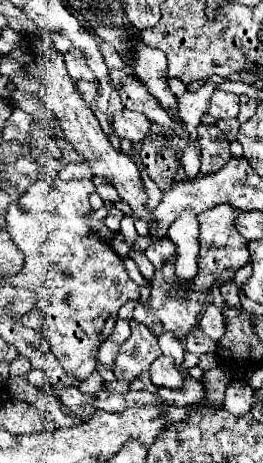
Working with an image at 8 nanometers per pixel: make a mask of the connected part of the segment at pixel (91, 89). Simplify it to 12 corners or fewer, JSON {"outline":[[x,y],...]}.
{"outline":[[77,82],[81,92],[87,104],[93,104],[97,98],[95,82]]}

